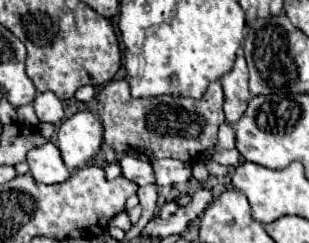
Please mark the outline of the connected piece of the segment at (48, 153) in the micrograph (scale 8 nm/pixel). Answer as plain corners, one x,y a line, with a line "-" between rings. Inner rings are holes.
47,141
43,147
27,153
27,163
29,163
31,175
39,183
55,185
55,183
63,183
71,177
71,171
65,167
65,163
61,159
59,147
51,141

